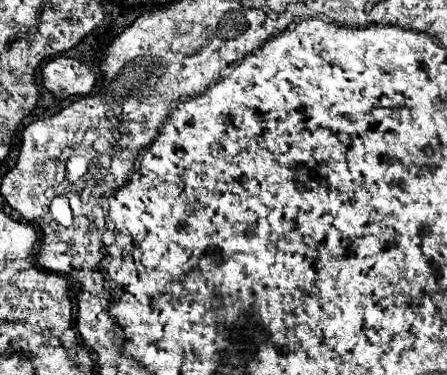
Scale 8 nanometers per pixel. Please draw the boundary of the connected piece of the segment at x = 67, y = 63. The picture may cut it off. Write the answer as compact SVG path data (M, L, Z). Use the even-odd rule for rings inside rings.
M54 57L42 67L44 87L64 99L68 95L90 95L98 81L98 73L84 61L70 57Z

